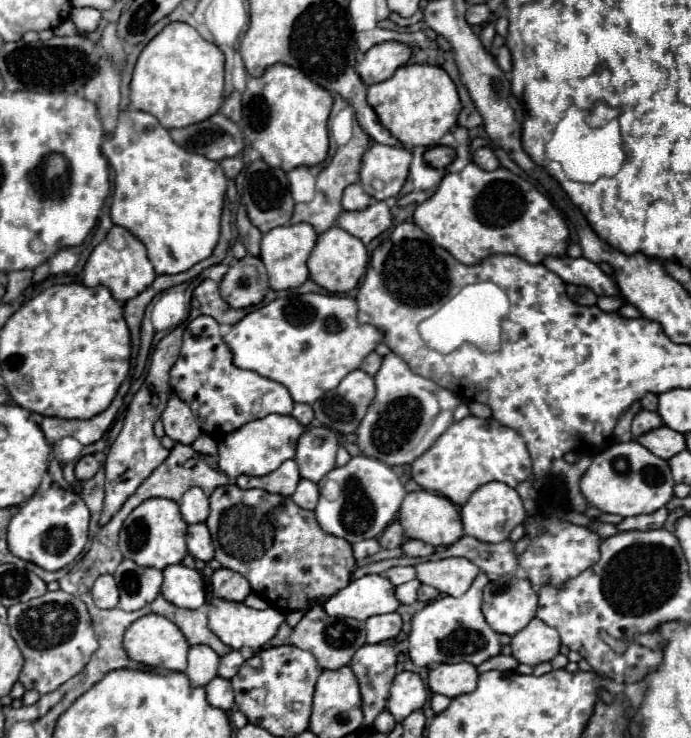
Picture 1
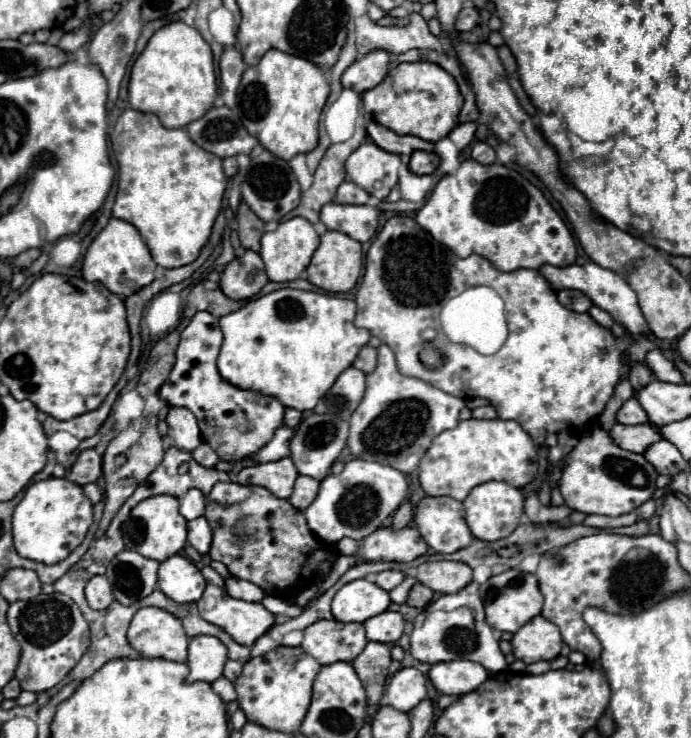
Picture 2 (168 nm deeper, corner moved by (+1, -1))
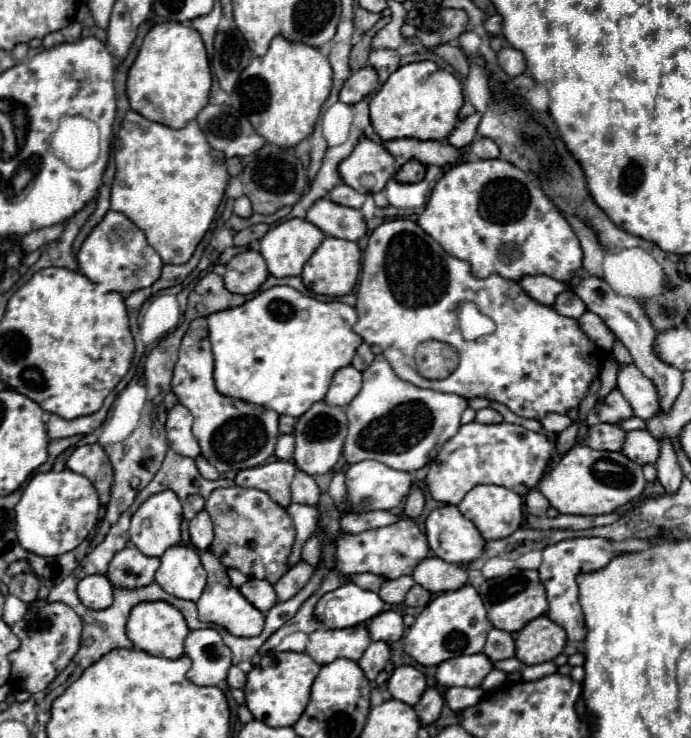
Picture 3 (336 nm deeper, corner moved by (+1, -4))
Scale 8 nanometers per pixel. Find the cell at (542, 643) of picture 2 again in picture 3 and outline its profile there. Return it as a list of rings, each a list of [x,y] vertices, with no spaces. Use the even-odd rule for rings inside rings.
[[[546,615],[528,623],[516,637],[516,657],[524,665],[556,659],[566,645],[566,631]]]

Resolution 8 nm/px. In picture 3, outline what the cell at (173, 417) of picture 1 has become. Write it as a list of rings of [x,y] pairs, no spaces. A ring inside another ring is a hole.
[[[176,403],[170,411],[168,411],[168,421],[166,421],[166,437],[170,447],[184,457],[192,457],[196,459],[200,455],[200,447],[196,437],[192,435],[192,413],[182,405]]]

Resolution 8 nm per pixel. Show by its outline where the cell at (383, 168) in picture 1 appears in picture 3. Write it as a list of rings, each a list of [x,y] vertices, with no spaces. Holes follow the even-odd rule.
[[[362,137],[354,147],[348,159],[340,161],[340,177],[346,185],[360,193],[378,193],[384,189],[386,181],[392,179],[398,171],[398,163],[392,155],[388,155],[382,143],[376,143],[368,137]],[[370,175],[372,185],[362,185],[362,177]]]

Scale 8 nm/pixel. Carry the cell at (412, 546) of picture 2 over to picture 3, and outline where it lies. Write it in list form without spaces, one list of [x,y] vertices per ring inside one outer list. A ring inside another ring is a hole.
[[[402,517],[400,521],[380,527],[362,531],[358,535],[352,533],[338,533],[336,535],[336,569],[344,575],[356,575],[356,573],[374,573],[386,579],[398,579],[402,575],[412,575],[414,567],[428,555],[428,541],[426,535],[420,531],[420,527],[408,519]]]

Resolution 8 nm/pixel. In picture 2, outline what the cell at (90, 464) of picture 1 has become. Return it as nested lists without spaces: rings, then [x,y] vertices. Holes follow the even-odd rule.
[[[84,450],[80,452],[76,464],[68,472],[68,480],[74,484],[88,484],[96,482],[102,472],[102,458],[96,454],[96,450]]]

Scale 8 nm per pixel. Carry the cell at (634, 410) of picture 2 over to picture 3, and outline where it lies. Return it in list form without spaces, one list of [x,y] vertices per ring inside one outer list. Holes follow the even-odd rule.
[[[612,389],[596,407],[596,415],[604,423],[616,423],[622,419],[632,417],[630,403],[620,395],[618,389]]]

